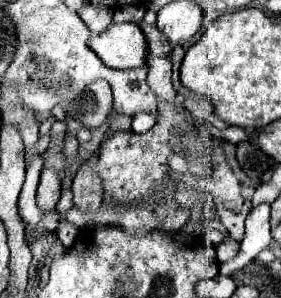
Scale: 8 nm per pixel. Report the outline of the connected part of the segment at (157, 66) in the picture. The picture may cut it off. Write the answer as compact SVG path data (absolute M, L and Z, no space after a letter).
M149 54L147 66L149 66L147 84L155 92L155 96L159 100L165 100L165 102L175 102L177 92L171 84L171 62L169 62L169 58L155 58Z

